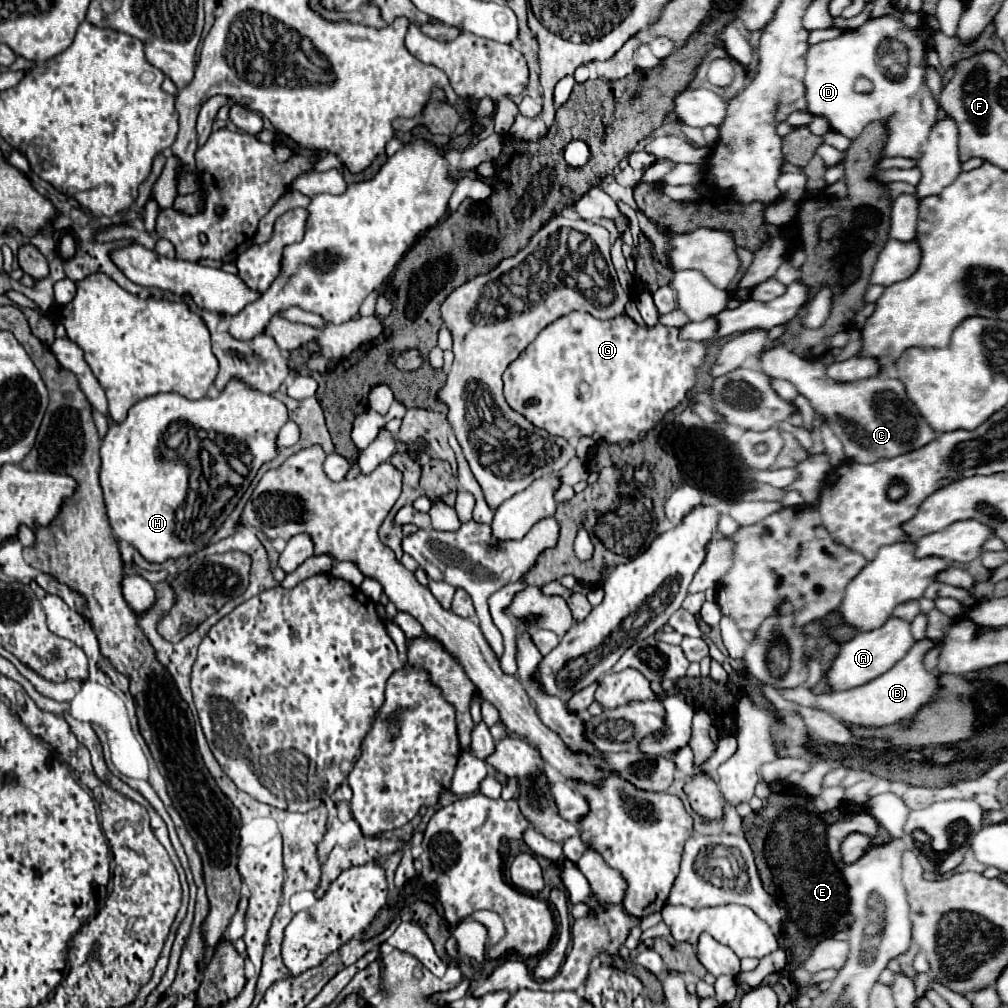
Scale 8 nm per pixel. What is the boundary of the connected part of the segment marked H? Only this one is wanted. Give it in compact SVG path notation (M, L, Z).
M232 380L214 400L202 398L188 402L174 392L156 394L134 404L122 424L110 422L110 430L100 446L100 486L108 522L118 540L128 542L152 564L164 564L166 560L178 560L180 556L200 552L224 524L228 506L232 504L232 498L238 496L232 488L228 504L196 504L196 508L184 504L188 494L188 466L180 460L162 460L162 438L166 438L168 426L176 420L244 442L250 448L252 458L256 458L258 472L262 464L278 456L276 438L280 428L288 422L288 410L274 396L254 392L240 380Z

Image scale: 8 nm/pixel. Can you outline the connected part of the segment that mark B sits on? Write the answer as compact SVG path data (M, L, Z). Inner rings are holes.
M922 638L916 640L914 646L908 650L908 654L894 664L888 672L882 676L870 680L870 684L846 690L846 692L832 692L832 694L814 694L808 688L794 688L794 690L780 690L780 694L796 702L800 706L826 710L834 714L838 720L850 724L850 726L862 726L862 728L884 728L890 724L900 722L906 716L912 716L922 708L926 702L932 700L932 696L938 692L938 674L934 670L928 670L924 666L924 656L936 646L934 640Z

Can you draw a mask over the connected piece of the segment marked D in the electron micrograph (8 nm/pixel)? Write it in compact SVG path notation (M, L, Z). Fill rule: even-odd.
M894 16L872 18L862 24L856 32L842 34L834 40L818 42L808 50L808 70L804 78L808 108L812 114L822 114L828 118L830 126L850 140L854 140L862 128L878 118L888 120L890 140L886 144L886 156L902 156L918 160L928 144L928 132L936 122L936 100L926 86L924 68L924 36L922 32L912 32L904 26L904 22L896 20ZM884 40L898 40L906 46L910 54L910 66L904 66L904 74L888 76L884 74L878 62L878 46ZM864 76L872 80L874 90L872 94L858 94L854 92L854 82Z

